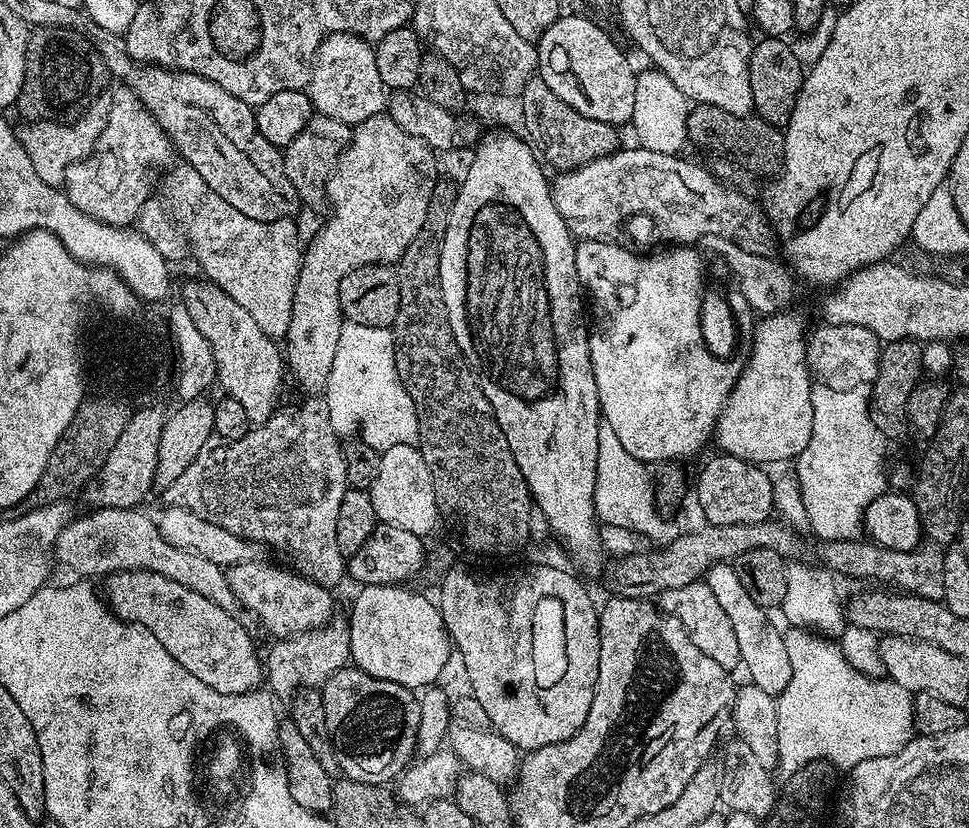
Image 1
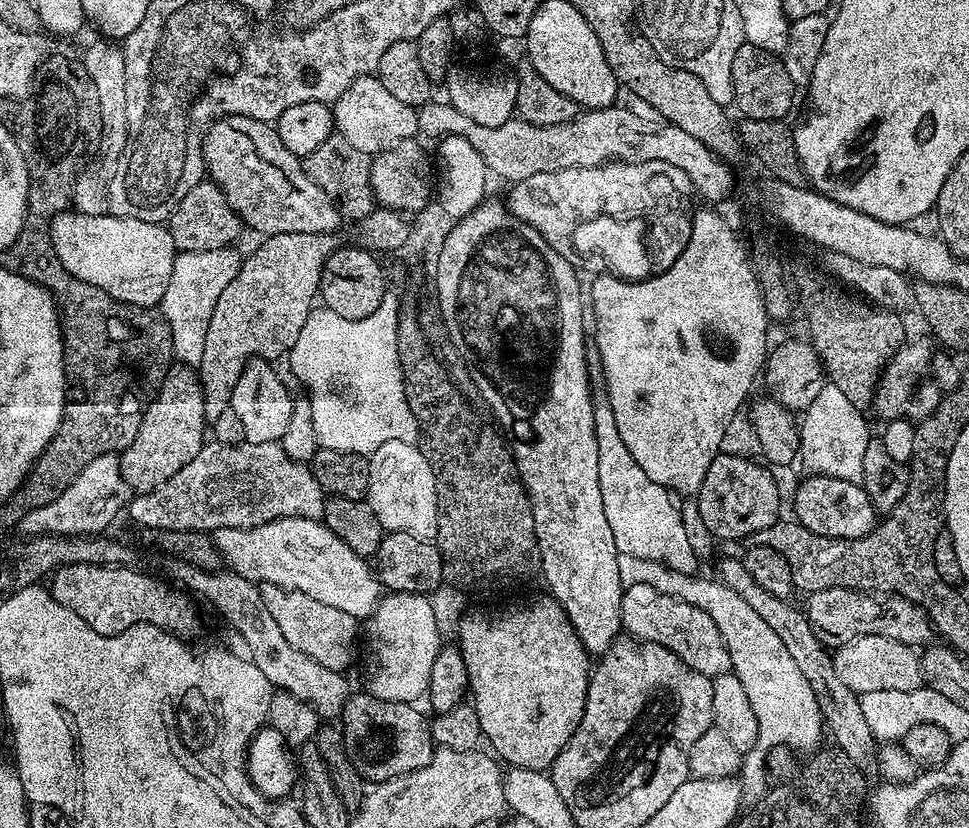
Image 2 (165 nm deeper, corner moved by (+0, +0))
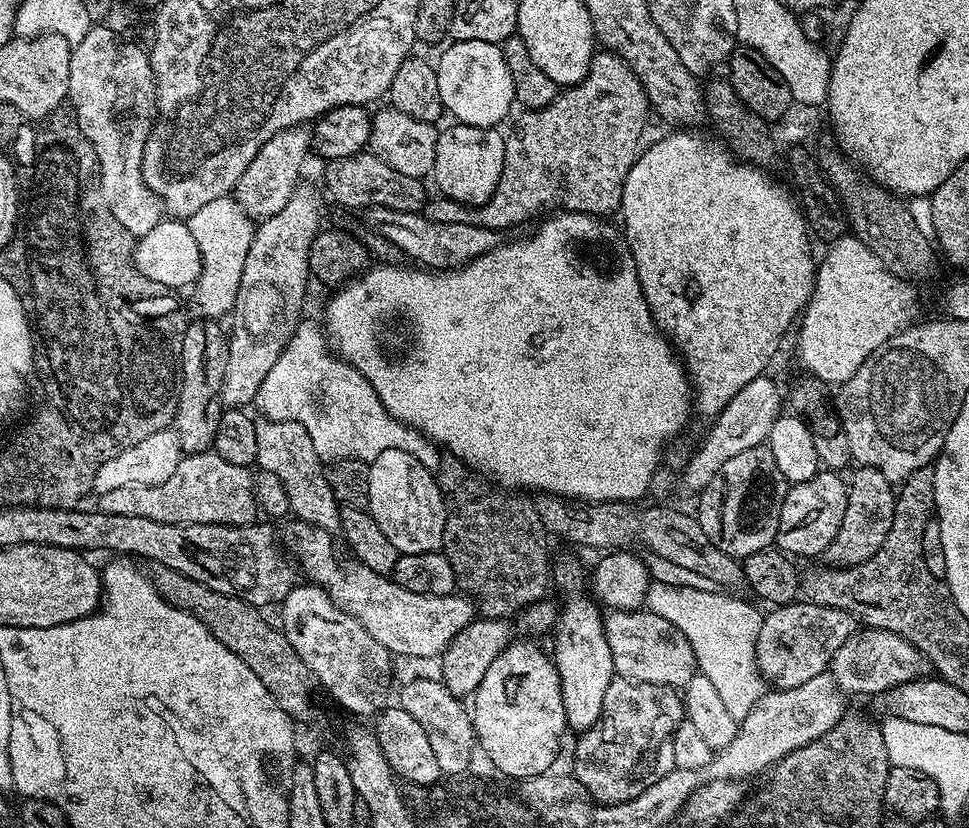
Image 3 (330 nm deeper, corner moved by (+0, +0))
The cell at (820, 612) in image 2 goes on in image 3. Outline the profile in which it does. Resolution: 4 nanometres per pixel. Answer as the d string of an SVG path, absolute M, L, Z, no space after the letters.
M809 600L777 605L769 612L761 619L755 654L761 675L775 689L793 689L827 671L839 646L856 630L855 617L848 612Z

